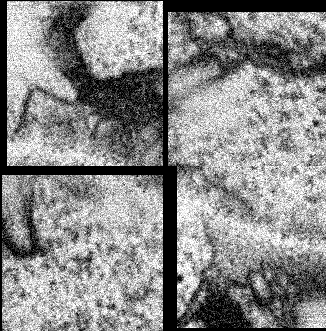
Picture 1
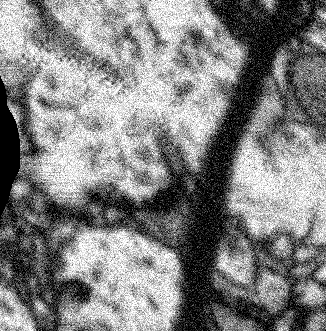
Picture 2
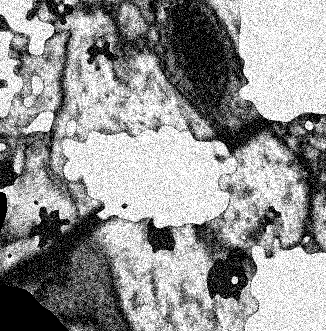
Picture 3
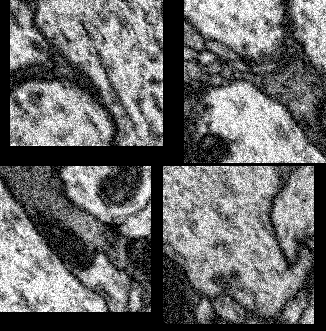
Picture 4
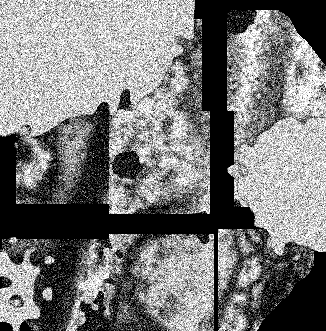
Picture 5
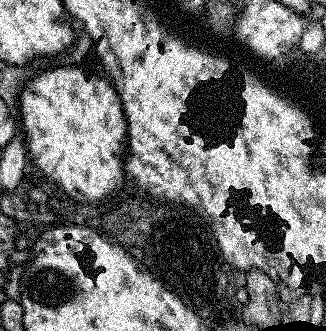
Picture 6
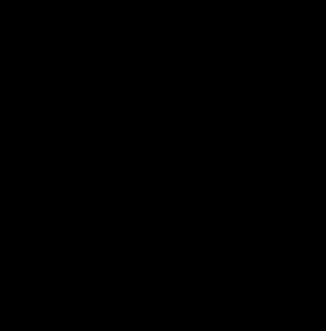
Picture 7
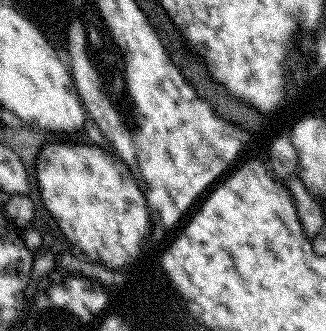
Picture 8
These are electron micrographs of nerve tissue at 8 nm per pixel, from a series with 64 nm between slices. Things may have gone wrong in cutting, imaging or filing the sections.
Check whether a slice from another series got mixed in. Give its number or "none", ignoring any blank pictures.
1

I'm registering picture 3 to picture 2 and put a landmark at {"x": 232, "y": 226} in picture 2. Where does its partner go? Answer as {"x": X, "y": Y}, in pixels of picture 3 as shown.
{"x": 122, "y": 65}

